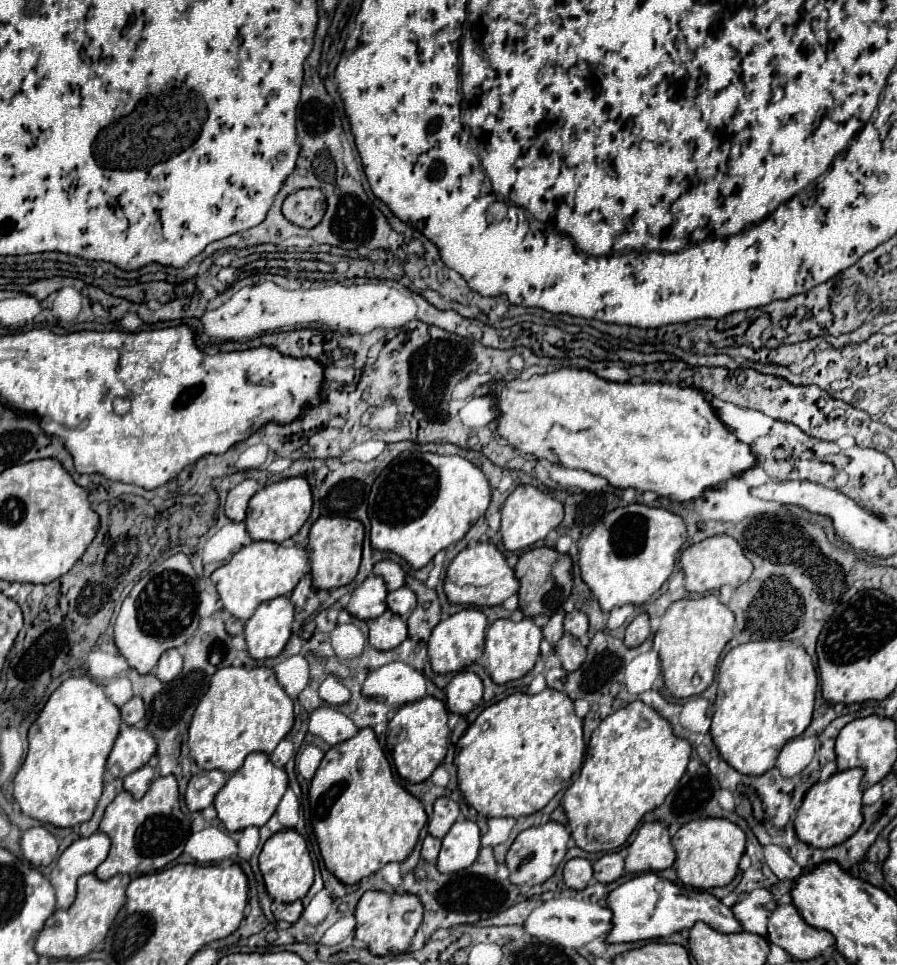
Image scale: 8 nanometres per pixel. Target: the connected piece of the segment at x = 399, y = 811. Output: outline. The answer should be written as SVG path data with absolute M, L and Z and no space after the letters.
M361 728L353 738L333 746L325 754L311 780L309 808L323 862L327 870L333 872L343 884L357 884L363 876L381 870L381 864L403 862L415 848L419 832L427 822L423 804L395 780L391 764L373 728Z

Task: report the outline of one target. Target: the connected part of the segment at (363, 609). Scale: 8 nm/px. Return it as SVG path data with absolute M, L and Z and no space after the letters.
M369 576L351 594L347 610L359 620L373 620L387 610L387 588L381 576Z

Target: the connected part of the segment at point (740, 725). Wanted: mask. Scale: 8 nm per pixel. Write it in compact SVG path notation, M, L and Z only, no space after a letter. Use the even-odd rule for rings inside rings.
M755 640L731 648L719 666L719 690L711 736L723 760L741 774L761 776L775 766L775 760L787 740L801 736L811 724L817 694L817 672L803 646L789 640Z

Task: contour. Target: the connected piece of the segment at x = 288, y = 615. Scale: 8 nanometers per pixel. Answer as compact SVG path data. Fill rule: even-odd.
M279 596L259 604L245 624L245 640L249 656L255 660L279 656L291 636L293 608L287 596Z

